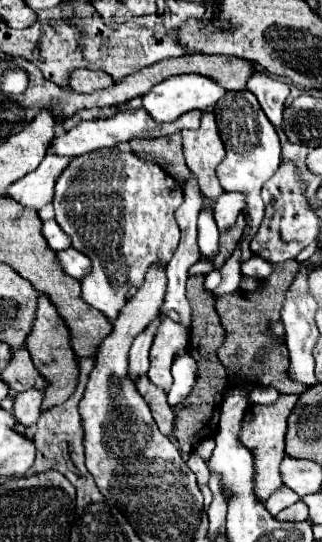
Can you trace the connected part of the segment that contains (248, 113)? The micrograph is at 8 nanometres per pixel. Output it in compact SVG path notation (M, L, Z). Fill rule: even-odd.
M227 91L215 105L215 117L219 135L225 145L225 159L217 165L217 179L225 191L241 191L247 197L247 211L251 224L251 233L243 241L243 261L249 259L253 253L249 253L249 241L263 219L263 199L261 199L261 187L265 181L273 177L277 167L281 165L281 147L279 147L279 135L275 127L265 117L263 109L259 107L257 97L251 91Z

